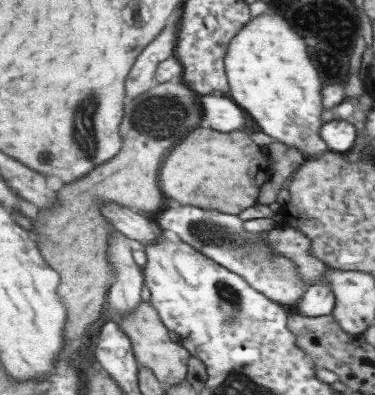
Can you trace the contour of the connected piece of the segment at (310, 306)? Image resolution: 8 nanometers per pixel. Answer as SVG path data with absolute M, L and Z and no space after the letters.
M316 281L306 287L305 294L297 302L297 315L319 317L330 315L334 307L334 296L326 283Z

